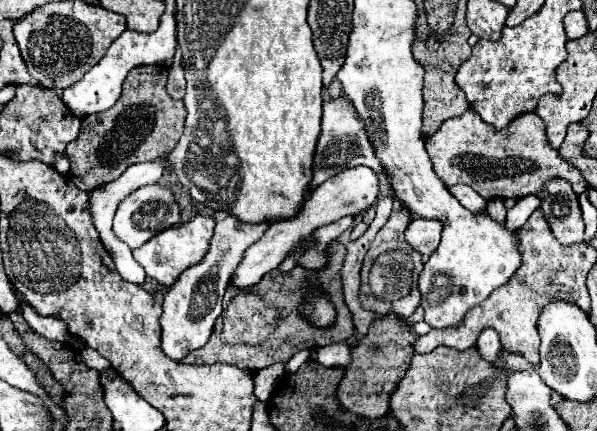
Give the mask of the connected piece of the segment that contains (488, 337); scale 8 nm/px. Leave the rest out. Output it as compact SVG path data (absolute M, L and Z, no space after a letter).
M491 327L483 329L481 335L479 335L479 339L477 339L477 347L479 347L479 353L481 353L487 361L495 363L499 351L501 351L501 341L499 341L497 331L491 329Z

